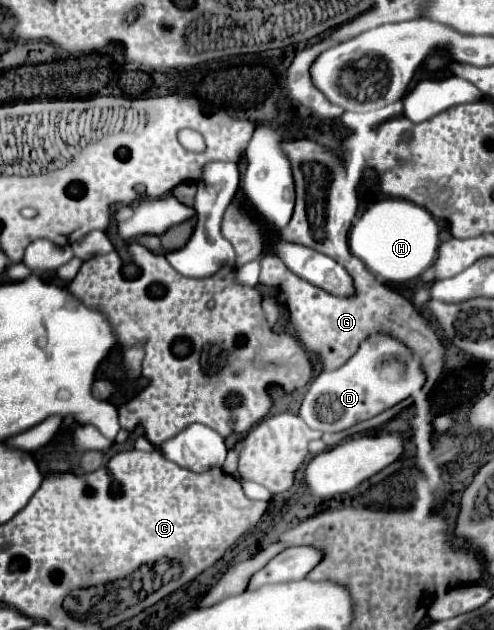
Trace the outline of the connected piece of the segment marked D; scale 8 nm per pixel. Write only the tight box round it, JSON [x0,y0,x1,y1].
[299,333,427,433]

